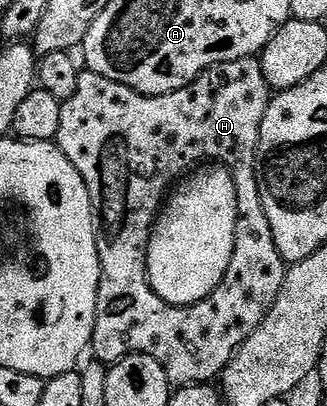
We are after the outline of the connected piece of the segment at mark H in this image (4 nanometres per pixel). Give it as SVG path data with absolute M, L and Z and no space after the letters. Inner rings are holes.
M257 56L216 64L183 90L162 96L144 96L88 70L79 74L75 94L62 103L55 143L67 158L71 158L71 166L83 174L87 194L91 194L93 203L101 281L91 352L97 355L94 357L100 363L112 366L125 356L150 356L165 367L170 385L208 384L220 377L239 346L259 330L263 318L267 318L271 306L275 306L275 298L279 298L279 290L283 290L287 261L279 254L279 246L275 246L275 234L271 234L271 222L267 222L267 210L263 210L263 198L257 185L257 147L270 99L271 89L267 78L263 78ZM206 162L222 165L235 182L235 250L223 282L215 286L210 296L197 304L180 308L159 298L149 285L147 246L167 193L182 177Z

